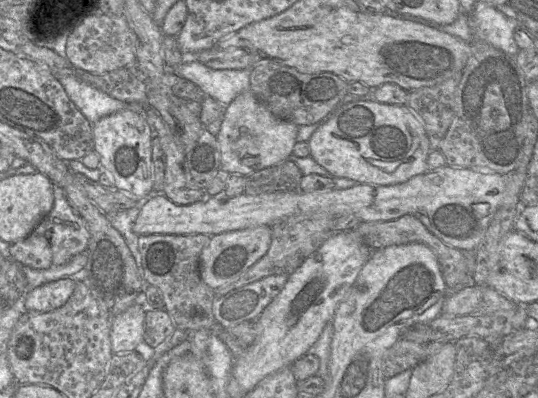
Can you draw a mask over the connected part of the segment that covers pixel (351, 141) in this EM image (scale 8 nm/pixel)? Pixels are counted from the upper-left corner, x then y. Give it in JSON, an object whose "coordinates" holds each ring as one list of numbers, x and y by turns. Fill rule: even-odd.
{"coordinates":[[375,100,350,102,342,107,336,107,331,113,333,116,321,125,307,141,310,147,310,156,331,176,348,178,360,184,396,185,404,183,414,176,426,173,427,158,431,152,430,142,420,118,406,105,380,103],[365,158,381,161,398,162,392,172,386,172]]}

